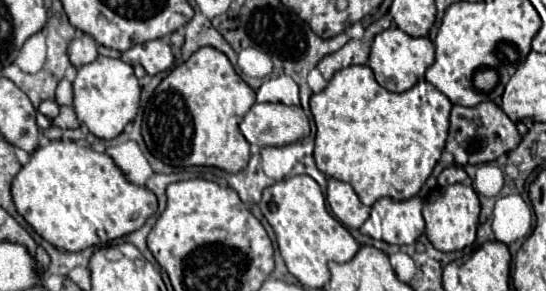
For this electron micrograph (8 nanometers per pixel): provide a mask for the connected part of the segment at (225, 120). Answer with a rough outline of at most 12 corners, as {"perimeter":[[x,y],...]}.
{"perimeter":[[199,48],[155,88],[143,138],[169,166],[239,172],[255,104]]}

